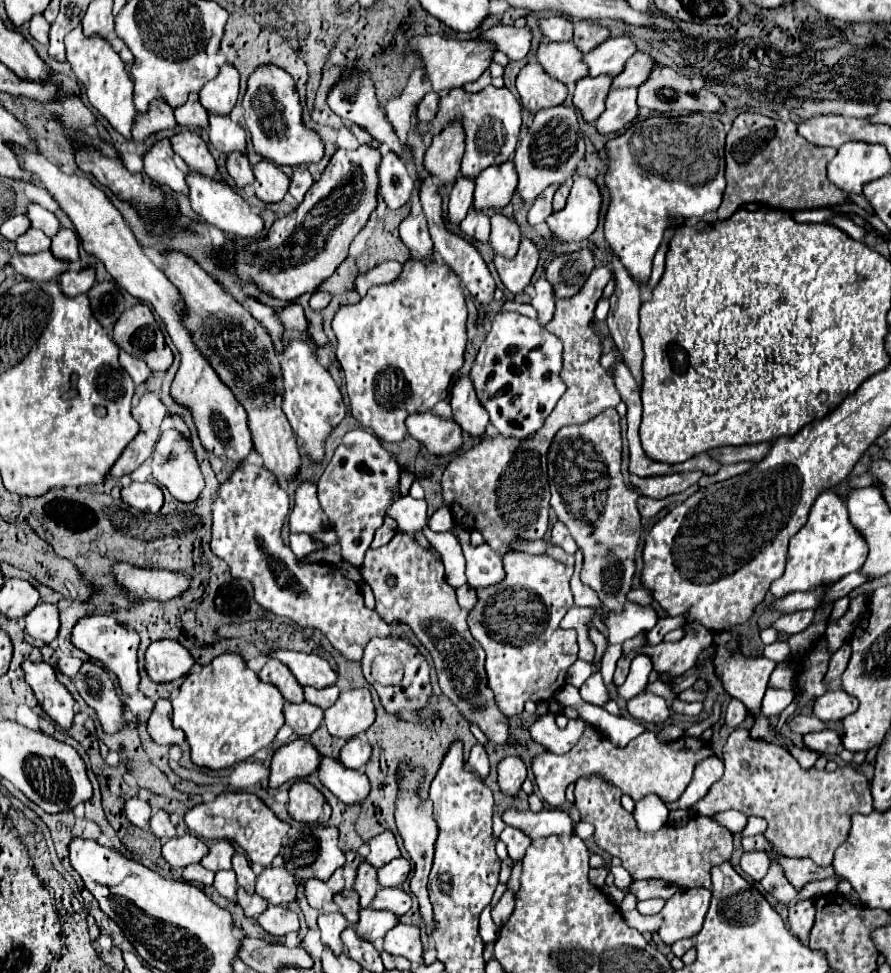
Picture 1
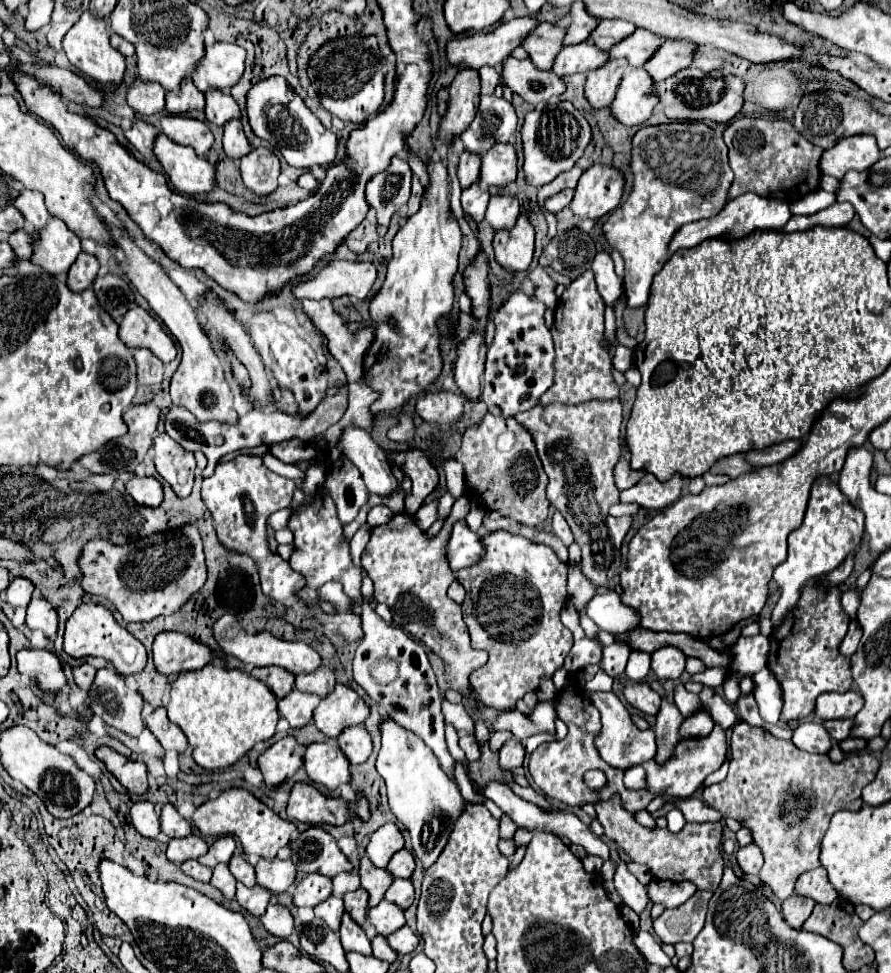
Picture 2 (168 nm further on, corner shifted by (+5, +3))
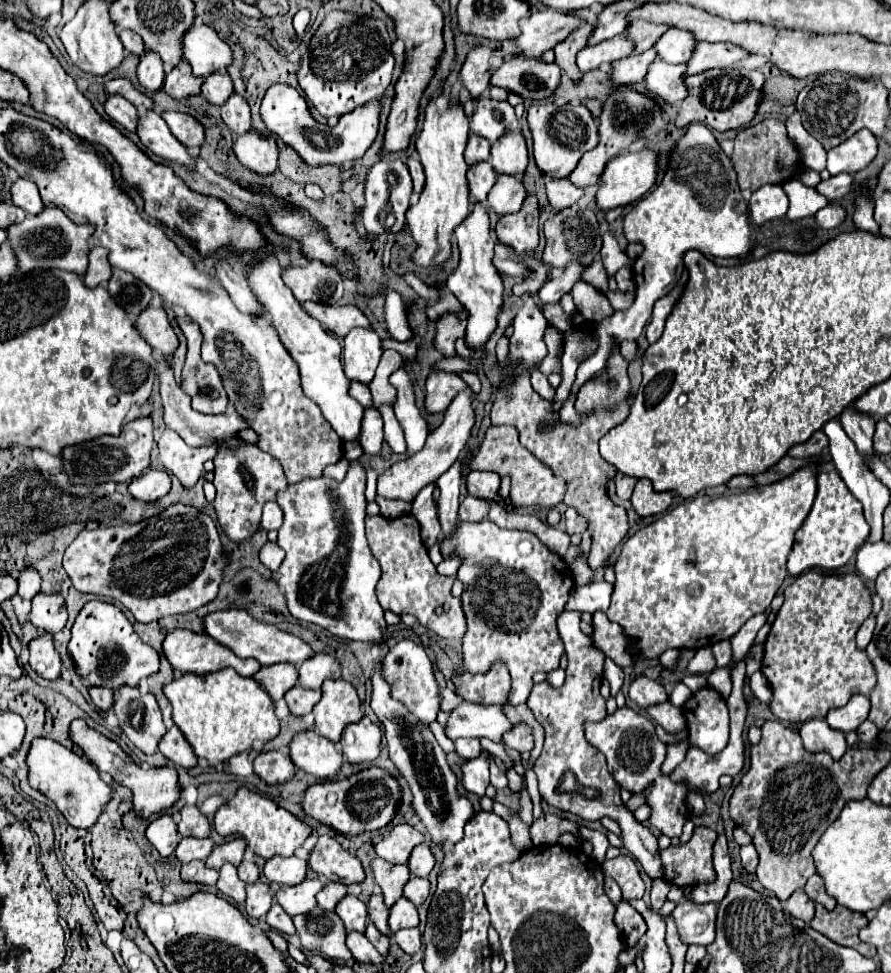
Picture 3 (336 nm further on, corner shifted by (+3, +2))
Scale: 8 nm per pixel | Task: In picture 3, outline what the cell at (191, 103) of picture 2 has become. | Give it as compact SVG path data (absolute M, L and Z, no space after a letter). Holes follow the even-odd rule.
M181 59L175 67L171 67L167 71L163 89L175 99L183 99L183 97L189 97L189 95L199 95L201 83L203 83L203 79L193 75L189 63L185 63L185 59Z

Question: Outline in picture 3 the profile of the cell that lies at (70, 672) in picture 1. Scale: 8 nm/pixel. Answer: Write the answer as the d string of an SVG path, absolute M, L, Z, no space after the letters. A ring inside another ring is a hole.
M93 687L93 689L89 689L89 695L91 695L91 699L93 699L93 703L95 703L97 709L107 711L107 709L113 707L113 691Z

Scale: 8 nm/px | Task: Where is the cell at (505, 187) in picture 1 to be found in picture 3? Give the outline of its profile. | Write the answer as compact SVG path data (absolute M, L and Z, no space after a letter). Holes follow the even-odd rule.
M509 131L491 145L491 165L497 173L517 175L527 167L527 145L521 131Z

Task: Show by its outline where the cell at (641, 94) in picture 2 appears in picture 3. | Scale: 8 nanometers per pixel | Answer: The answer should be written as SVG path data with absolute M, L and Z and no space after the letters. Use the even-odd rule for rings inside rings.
M665 61L653 63L645 77L647 95L653 95L659 103L681 103L687 97L685 85L687 65L671 65Z

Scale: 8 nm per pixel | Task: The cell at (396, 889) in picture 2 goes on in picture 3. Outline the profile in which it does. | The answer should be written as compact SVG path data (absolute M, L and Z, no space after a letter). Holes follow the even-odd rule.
M413 877L413 879L409 879L409 883L405 885L405 897L407 897L409 901L413 901L413 903L419 907L419 905L427 899L429 889L431 889L429 879L419 879L419 877Z

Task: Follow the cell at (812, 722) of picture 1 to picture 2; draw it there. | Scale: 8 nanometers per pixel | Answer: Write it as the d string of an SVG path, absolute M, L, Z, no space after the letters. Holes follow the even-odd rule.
M843 718L843 720L825 720L823 726L831 734L831 738L845 740L849 736L849 730L851 730L851 720L849 718Z

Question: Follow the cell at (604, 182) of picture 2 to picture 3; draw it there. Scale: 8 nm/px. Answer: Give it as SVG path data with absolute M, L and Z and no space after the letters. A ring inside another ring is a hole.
M643 149L643 151L637 151L637 153L627 153L627 155L613 157L607 163L605 173L601 177L603 185L597 191L597 205L601 209L609 211L613 207L629 205L629 203L641 199L657 181L657 175L659 175L659 161L657 159L659 159L659 153L651 151L651 149Z

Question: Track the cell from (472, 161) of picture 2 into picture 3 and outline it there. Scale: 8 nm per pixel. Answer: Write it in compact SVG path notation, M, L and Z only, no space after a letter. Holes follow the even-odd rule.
M469 135L469 141L467 141L467 149L465 149L465 159L467 163L479 163L479 159L489 159L489 149L491 149L491 143L485 139L485 137L479 137L479 135Z

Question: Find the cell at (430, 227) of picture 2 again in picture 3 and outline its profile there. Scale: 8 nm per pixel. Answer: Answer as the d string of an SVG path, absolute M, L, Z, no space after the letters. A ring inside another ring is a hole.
M443 87L433 93L425 107L423 129L417 137L417 151L421 155L421 165L425 169L425 187L419 195L419 201L407 211L407 229L417 241L419 249L413 253L417 265L441 265L451 255L451 235L453 229L467 217L469 207L469 183L467 183L467 163L463 157L467 137L469 137L469 119L459 103L457 95L451 95L451 103L443 113L439 113L435 101L443 95Z

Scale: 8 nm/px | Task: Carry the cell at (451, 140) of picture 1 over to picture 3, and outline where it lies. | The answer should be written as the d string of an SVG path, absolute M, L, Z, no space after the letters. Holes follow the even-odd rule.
M477 45L469 51L469 55L461 67L463 85L471 91L471 95L475 99L489 87L489 79L493 75L493 69L489 65L491 57L493 57L493 51L489 47Z

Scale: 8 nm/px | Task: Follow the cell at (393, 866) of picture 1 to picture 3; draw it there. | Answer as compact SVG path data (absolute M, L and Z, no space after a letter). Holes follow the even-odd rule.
M421 843L413 849L411 859L409 859L407 865L409 865L409 869L413 871L415 877L427 877L435 867L435 855L431 853L427 843Z

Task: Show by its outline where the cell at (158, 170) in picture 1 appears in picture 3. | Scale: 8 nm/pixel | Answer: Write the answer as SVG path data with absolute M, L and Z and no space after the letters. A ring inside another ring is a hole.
M111 95L105 101L105 113L117 121L119 125L123 125L129 131L135 131L137 125L137 109L121 95Z

